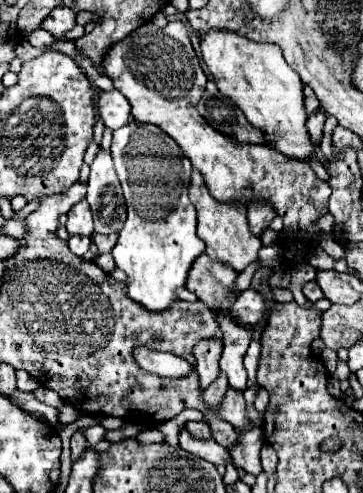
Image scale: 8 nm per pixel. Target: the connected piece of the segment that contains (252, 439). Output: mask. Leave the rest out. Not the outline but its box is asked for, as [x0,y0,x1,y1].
[230,429,264,477]

